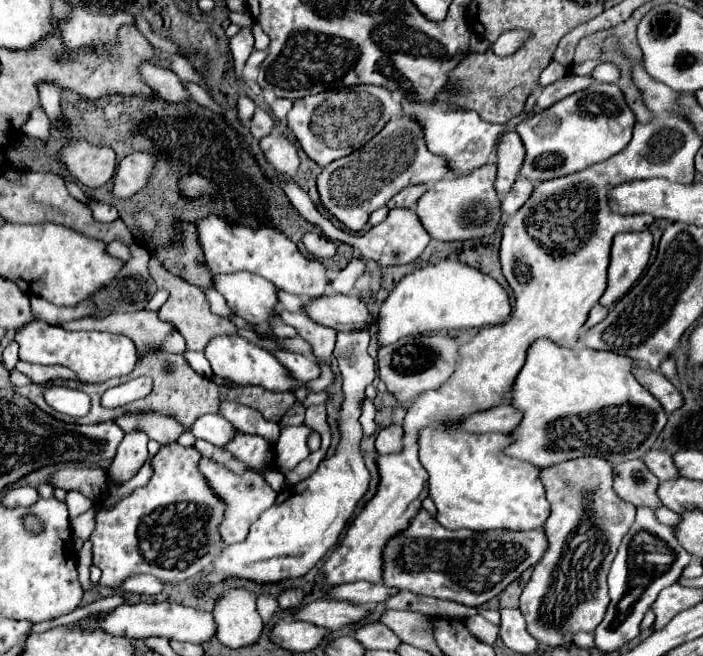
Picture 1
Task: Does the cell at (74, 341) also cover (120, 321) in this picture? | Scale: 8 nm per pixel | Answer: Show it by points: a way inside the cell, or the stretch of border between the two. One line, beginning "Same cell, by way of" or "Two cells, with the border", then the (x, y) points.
Two cells, with the border (59, 325), (64, 330), (69, 330), (70, 332), (111, 332), (112, 334), (127, 336), (136, 346), (137, 357)

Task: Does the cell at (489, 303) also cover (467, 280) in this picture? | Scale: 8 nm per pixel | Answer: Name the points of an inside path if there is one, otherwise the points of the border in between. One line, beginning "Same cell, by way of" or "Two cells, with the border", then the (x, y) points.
Same cell, by way of (482, 289)

